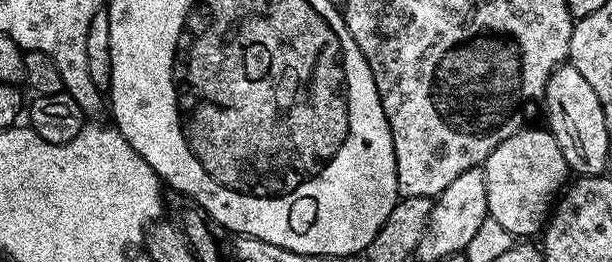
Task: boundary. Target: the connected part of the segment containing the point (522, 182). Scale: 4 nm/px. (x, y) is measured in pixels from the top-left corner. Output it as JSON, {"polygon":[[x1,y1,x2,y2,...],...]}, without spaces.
{"polygon":[[526,127,509,136,488,156,483,168,489,216,513,237,521,235,523,239,528,238,525,237,527,235,538,234,548,222,555,198,566,184,565,176,571,173,559,143,545,127]]}

